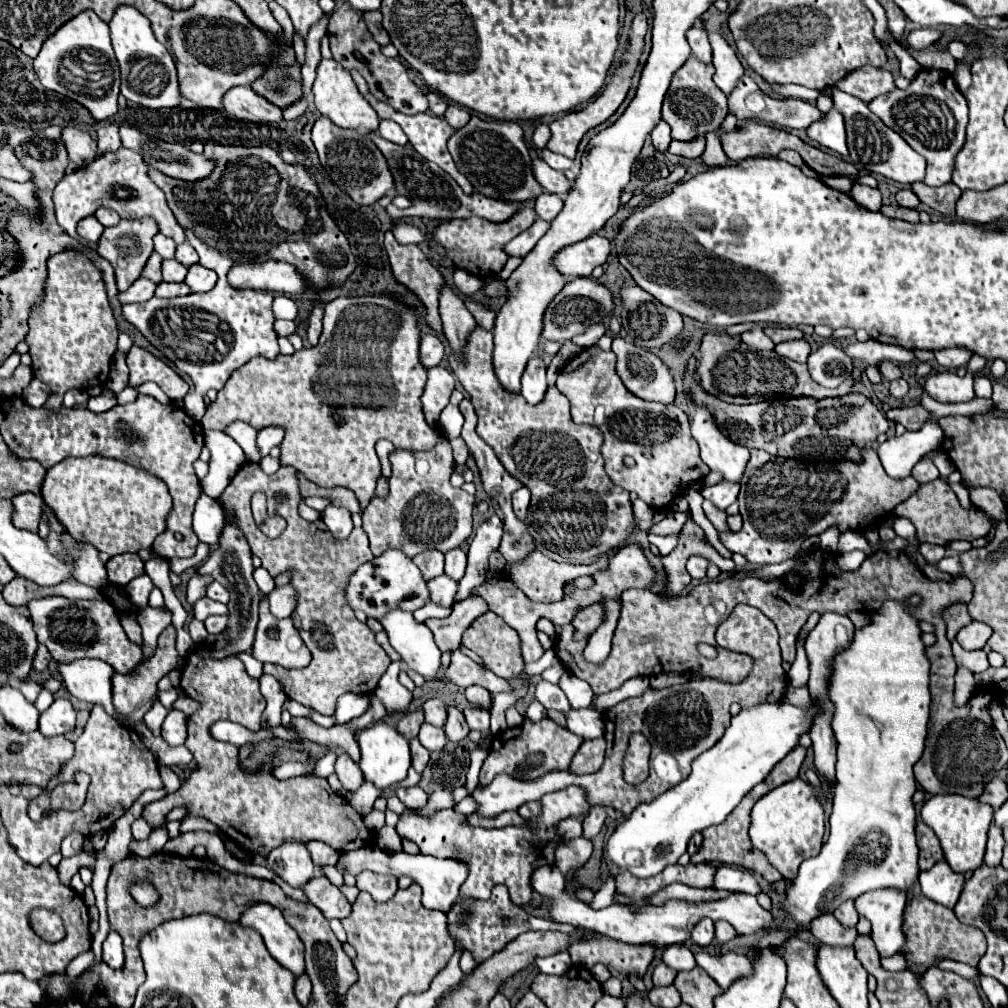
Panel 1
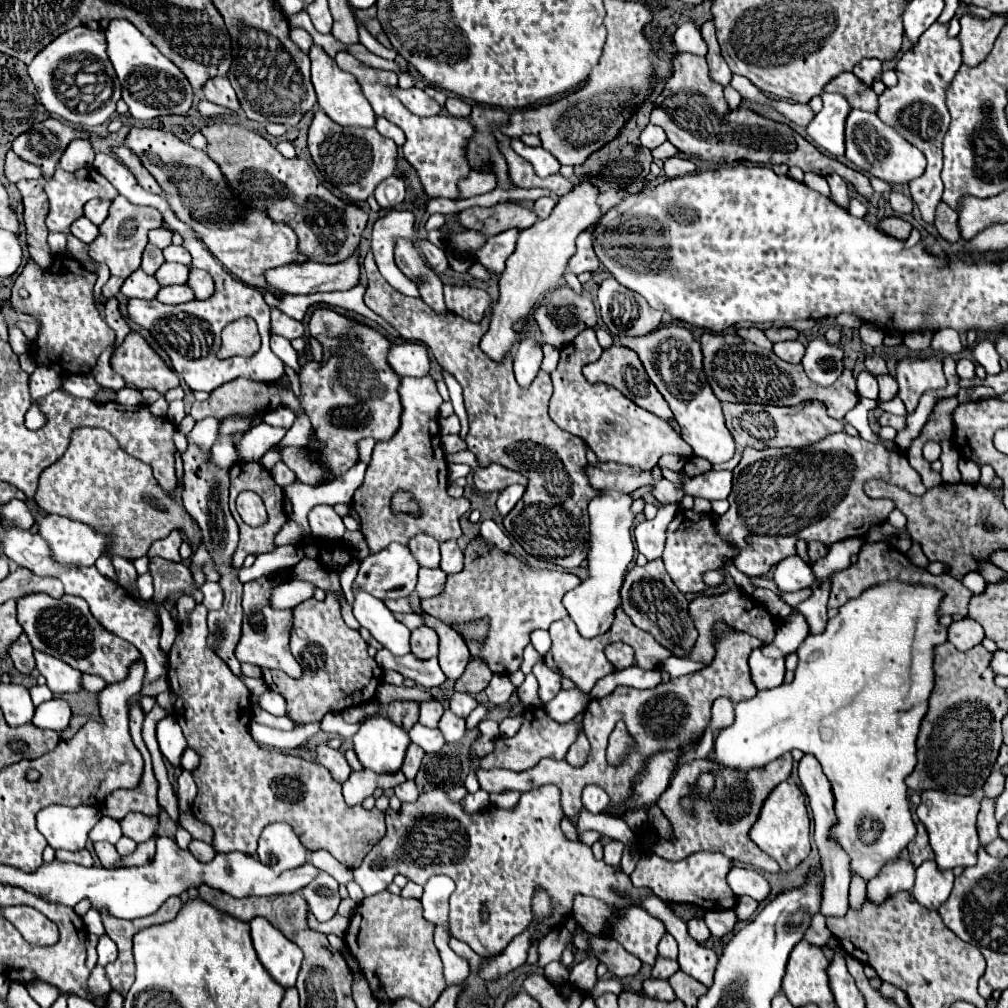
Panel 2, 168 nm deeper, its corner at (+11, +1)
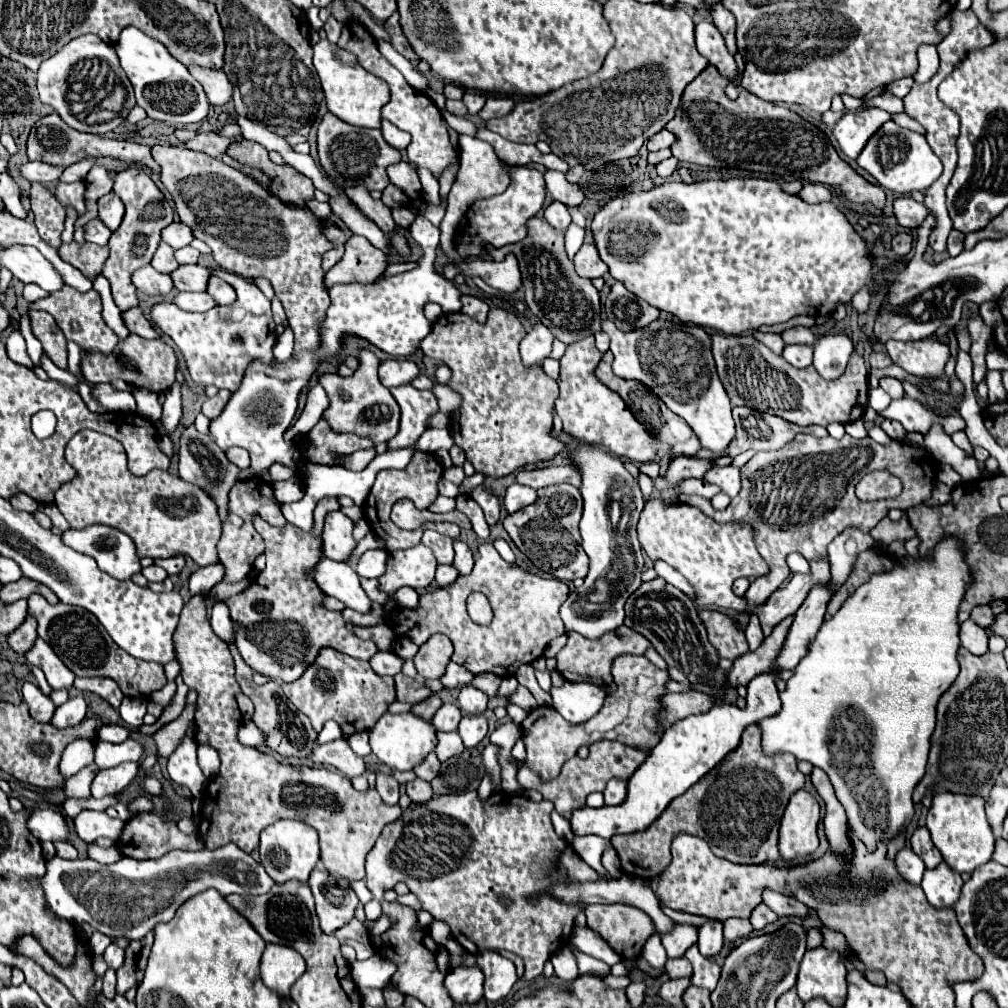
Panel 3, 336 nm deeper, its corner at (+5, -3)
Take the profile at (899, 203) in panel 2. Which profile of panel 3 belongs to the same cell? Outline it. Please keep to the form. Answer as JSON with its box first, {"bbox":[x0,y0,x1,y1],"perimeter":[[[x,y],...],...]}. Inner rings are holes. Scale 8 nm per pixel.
{"bbox":[893,197,929,229],"perimeter":[[[899,197],[899,199],[895,199],[893,213],[895,213],[899,225],[903,225],[907,229],[919,227],[927,219],[927,215],[929,215],[927,207],[923,203],[919,203],[919,201],[911,199],[911,197]]]}

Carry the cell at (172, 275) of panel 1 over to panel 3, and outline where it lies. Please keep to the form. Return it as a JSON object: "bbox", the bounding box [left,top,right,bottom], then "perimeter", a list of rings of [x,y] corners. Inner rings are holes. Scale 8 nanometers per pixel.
{"bbox":[171,265,209,291],"perimeter":[[[179,265],[171,273],[171,279],[177,291],[205,291],[209,271],[205,271],[201,265]]]}

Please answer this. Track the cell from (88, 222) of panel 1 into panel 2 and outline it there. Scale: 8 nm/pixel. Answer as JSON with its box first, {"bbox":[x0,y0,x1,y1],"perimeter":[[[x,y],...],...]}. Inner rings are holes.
{"bbox":[71,217,99,245],"perimeter":[[[81,217],[79,221],[75,221],[75,223],[71,225],[71,233],[73,233],[79,241],[83,241],[83,243],[87,243],[87,245],[99,235],[97,227],[95,227],[91,221],[87,221],[85,217]]]}

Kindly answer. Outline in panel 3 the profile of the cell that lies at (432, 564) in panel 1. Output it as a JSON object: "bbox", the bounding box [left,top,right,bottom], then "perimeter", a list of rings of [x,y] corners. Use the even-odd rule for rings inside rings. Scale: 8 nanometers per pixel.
{"bbox":[421,529,453,565],"perimeter":[[[427,529],[427,531],[423,531],[421,543],[427,545],[433,551],[437,563],[441,563],[441,565],[451,565],[453,563],[453,539],[445,537],[437,531]]]}

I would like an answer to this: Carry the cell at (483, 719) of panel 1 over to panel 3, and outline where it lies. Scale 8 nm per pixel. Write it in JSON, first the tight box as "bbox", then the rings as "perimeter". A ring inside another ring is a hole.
{"bbox":[457,685,487,715],"perimeter":[[[465,685],[459,691],[457,705],[465,715],[481,715],[487,709],[487,695],[471,685]]]}

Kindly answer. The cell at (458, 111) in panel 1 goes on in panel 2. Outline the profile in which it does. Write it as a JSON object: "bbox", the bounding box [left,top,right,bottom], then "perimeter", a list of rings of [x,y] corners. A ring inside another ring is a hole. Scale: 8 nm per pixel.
{"bbox":[445,95,473,117],"perimeter":[[[449,95],[447,103],[445,103],[445,109],[447,109],[453,117],[469,117],[471,107],[473,107],[471,101],[461,99],[461,97],[457,97],[457,95]]]}

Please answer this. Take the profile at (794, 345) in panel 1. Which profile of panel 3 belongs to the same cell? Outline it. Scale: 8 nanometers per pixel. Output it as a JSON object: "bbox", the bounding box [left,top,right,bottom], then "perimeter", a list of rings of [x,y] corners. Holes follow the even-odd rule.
{"bbox":[783,345,813,367],"perimeter":[[[787,345],[783,349],[783,357],[793,367],[809,367],[813,359],[813,349],[809,345]]]}

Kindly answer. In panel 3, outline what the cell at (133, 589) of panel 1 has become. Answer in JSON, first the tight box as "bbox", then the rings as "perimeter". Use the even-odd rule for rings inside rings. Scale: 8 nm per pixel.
{"bbox":[61,525,141,579],"perimeter":[[[89,525],[85,529],[67,529],[61,535],[61,538],[67,547],[89,555],[97,561],[97,567],[105,573],[109,573],[115,579],[131,579],[131,575],[141,571],[141,563],[139,557],[135,553],[135,543],[131,541],[131,537],[127,537],[123,531],[115,529],[115,527],[107,527],[107,525]]]}

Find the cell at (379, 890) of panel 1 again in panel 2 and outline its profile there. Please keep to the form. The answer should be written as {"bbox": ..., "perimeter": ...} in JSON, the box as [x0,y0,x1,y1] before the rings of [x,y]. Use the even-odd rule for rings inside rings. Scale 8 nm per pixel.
{"bbox":[353,785,651,957],"perimeter":[[[555,785],[523,793],[515,809],[489,805],[483,811],[467,813],[445,791],[433,789],[415,803],[405,803],[399,811],[387,809],[385,813],[387,833],[363,859],[361,867],[353,869],[355,883],[369,897],[387,889],[395,875],[403,875],[417,885],[427,883],[431,875],[451,877],[457,887],[451,895],[449,933],[481,957],[501,955],[513,937],[535,923],[531,911],[535,891],[547,891],[553,911],[535,923],[531,943],[563,925],[565,917],[571,915],[575,895],[593,895],[617,909],[651,895],[649,889],[635,889],[621,867],[597,861],[591,847],[569,841],[561,833],[559,823],[563,815]],[[615,889],[625,889],[629,893],[627,899],[615,895]],[[483,907],[487,909],[487,919],[481,917]]]}

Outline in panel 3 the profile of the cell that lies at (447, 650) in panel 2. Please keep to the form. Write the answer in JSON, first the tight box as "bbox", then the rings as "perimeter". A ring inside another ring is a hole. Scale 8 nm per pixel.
{"bbox":[393,587,419,609],"perimeter":[[[403,587],[397,591],[397,595],[393,595],[393,599],[397,601],[397,605],[405,607],[405,609],[415,609],[417,603],[419,603],[419,595],[415,589],[411,587]]]}

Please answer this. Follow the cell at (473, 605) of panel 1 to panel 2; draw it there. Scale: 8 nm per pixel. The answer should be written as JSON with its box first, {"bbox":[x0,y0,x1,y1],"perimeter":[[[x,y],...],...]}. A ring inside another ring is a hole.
{"bbox":[411,627,439,659],"perimeter":[[[419,627],[411,633],[411,653],[417,659],[431,659],[439,651],[439,637],[429,627]]]}

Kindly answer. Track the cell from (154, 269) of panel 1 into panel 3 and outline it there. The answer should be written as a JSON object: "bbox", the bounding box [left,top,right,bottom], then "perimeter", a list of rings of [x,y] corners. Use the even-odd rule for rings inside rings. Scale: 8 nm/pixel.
{"bbox":[151,243,179,273],"perimeter":[[[159,243],[155,255],[153,255],[153,261],[151,261],[153,269],[157,269],[159,273],[171,273],[175,271],[175,267],[179,265],[175,259],[173,259],[173,249],[167,245],[167,243]]]}

